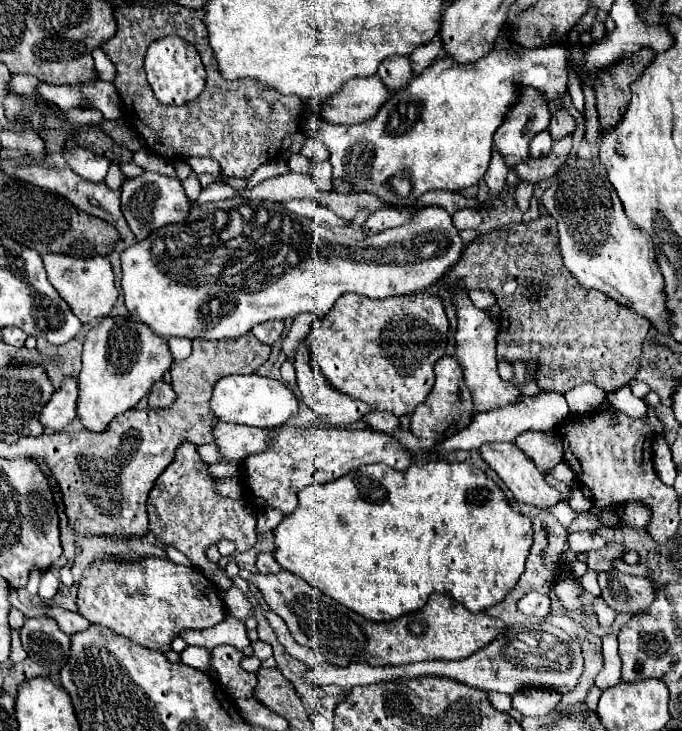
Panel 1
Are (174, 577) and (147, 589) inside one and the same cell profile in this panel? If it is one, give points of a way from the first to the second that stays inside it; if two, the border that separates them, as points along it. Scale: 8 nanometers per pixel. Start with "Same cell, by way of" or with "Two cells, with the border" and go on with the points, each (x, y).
Same cell, by way of (161, 587)

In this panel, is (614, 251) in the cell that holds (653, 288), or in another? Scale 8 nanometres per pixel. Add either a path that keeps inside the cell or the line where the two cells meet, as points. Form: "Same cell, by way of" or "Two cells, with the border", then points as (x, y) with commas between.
Same cell, by way of (653, 286)

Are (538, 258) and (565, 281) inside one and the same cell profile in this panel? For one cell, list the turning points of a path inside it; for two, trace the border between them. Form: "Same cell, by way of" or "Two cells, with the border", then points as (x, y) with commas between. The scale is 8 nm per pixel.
Same cell, by way of (555, 267)

